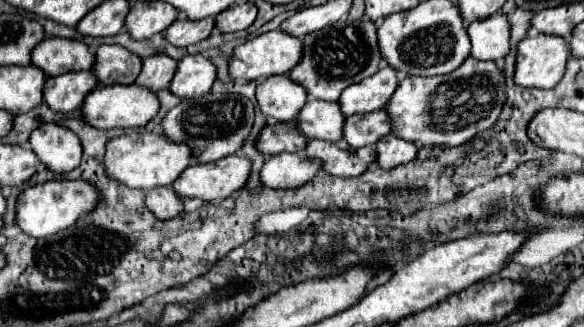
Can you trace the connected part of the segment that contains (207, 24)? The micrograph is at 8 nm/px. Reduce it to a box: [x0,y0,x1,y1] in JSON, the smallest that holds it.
[164,16,214,46]

